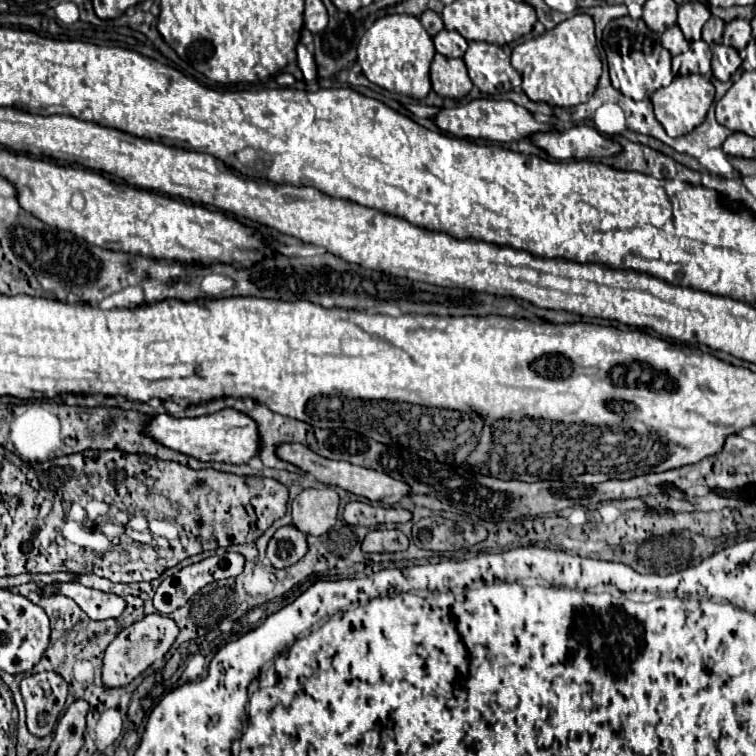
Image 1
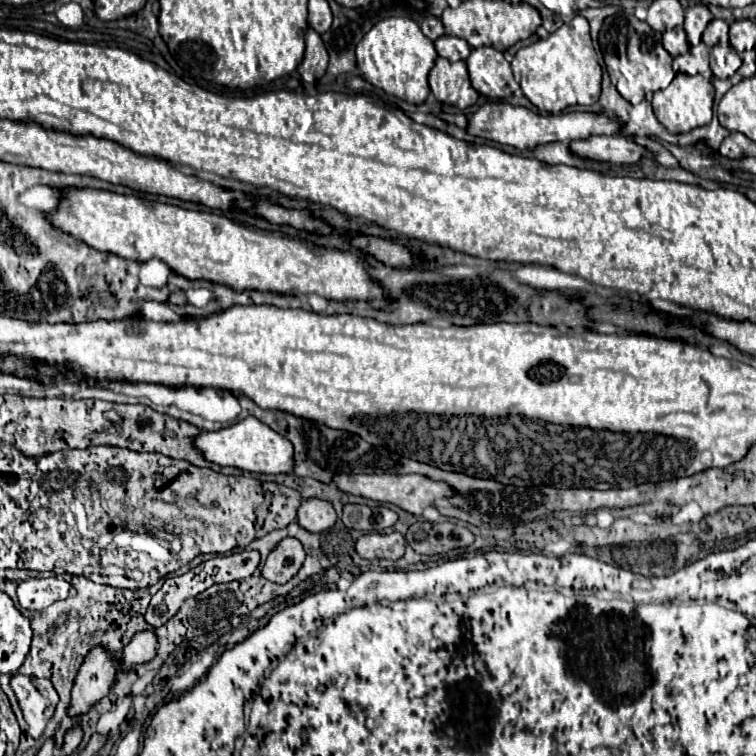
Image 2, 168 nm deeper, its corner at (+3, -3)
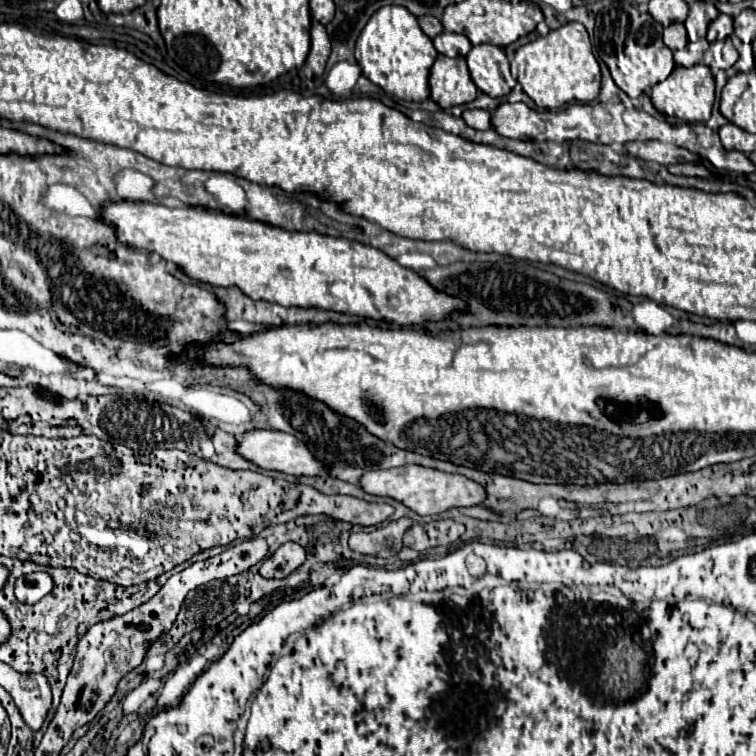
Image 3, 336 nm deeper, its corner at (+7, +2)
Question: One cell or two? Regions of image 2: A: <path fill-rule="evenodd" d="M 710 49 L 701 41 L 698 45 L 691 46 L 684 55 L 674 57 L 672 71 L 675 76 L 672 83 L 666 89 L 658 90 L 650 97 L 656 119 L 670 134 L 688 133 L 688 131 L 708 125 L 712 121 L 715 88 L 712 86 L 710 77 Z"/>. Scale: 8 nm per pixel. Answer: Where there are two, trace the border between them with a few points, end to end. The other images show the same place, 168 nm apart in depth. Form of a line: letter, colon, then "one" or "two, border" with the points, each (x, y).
A: two, border (675, 74), (678, 72), (686, 74), (701, 73), (709, 76)

